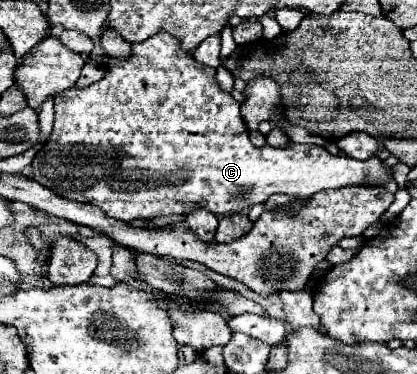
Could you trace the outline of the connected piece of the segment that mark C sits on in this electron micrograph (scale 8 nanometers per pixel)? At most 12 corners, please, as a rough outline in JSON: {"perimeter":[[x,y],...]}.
{"perimeter":[[168,32],[54,98],[32,180],[120,222],[380,186],[250,142]]}

